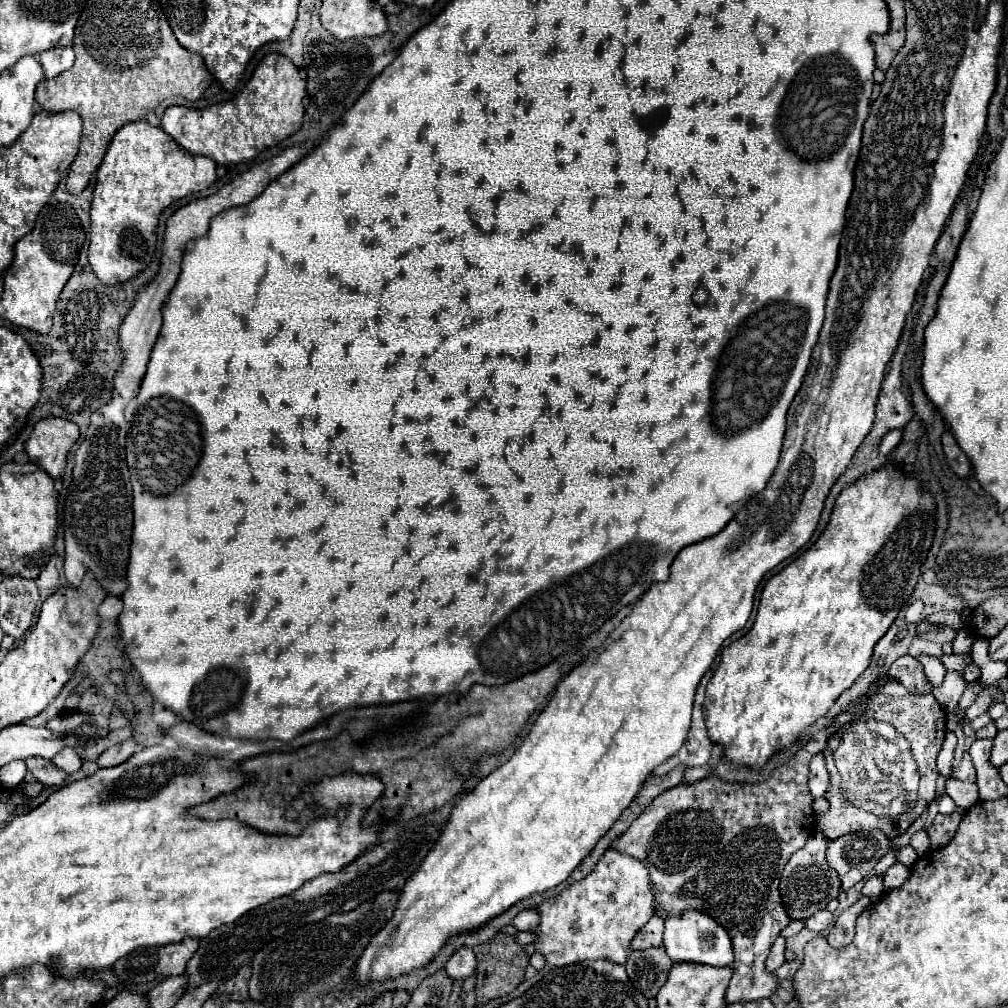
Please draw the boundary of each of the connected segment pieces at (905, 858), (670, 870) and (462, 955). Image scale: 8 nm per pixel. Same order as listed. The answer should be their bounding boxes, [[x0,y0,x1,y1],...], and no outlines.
[[897,845,917,865],[611,719,835,1003],[445,947,477,981]]

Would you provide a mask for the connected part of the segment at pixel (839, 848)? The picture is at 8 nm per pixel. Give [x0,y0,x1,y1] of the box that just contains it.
[827,831,891,889]

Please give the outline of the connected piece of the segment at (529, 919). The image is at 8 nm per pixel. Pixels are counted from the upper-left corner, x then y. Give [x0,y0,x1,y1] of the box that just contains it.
[513,909,539,931]

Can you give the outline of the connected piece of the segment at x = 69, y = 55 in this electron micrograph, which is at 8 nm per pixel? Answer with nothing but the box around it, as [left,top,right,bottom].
[39,47,75,79]

